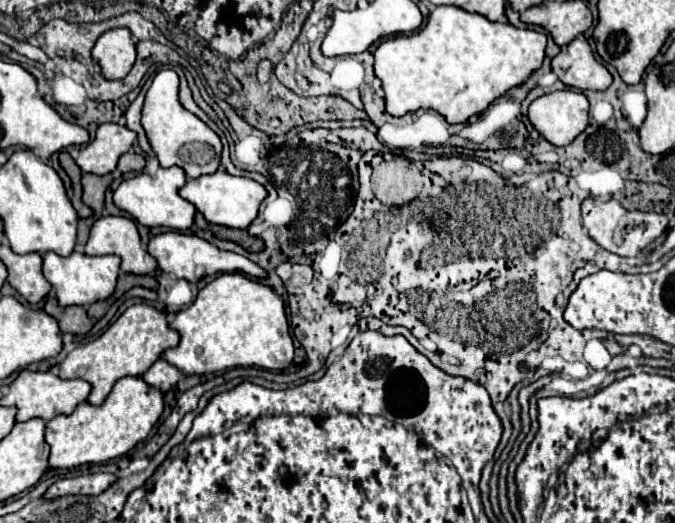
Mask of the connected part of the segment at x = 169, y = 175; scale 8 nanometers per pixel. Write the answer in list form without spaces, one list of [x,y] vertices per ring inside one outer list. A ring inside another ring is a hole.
[[[160,167],[156,171],[156,175],[138,173],[120,183],[120,187],[114,191],[114,203],[116,203],[116,207],[130,213],[138,223],[142,223],[146,227],[168,227],[168,229],[176,229],[176,231],[186,231],[194,223],[196,209],[190,201],[186,201],[178,195],[178,191],[180,191],[180,187],[184,187],[184,183],[186,183],[186,173],[184,173],[184,169],[178,169],[178,167],[168,167],[168,169]]]

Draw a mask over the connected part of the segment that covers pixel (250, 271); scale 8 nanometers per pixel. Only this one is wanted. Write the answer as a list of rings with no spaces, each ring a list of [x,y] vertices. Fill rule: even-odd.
[[[168,231],[168,233],[160,233],[156,237],[150,239],[148,243],[148,253],[158,261],[158,267],[164,271],[164,273],[174,273],[176,277],[182,277],[190,283],[196,283],[200,281],[204,275],[214,275],[214,273],[232,273],[232,271],[242,271],[244,265],[246,265],[246,275],[252,275],[252,277],[266,277],[266,273],[256,265],[252,263],[250,259],[246,259],[244,263],[244,257],[236,255],[236,253],[228,253],[228,251],[220,251],[216,245],[196,237],[196,235],[184,235],[184,233],[176,233],[176,231]]]

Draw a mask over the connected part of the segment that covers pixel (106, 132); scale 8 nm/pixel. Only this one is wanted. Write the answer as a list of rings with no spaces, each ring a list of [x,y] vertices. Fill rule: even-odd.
[[[102,123],[96,131],[94,141],[90,141],[78,155],[76,163],[84,173],[108,175],[116,169],[118,157],[136,141],[136,133],[118,123]]]

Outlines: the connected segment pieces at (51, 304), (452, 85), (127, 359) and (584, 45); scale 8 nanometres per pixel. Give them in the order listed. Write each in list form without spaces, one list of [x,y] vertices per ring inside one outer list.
[[[48,297],[44,309],[50,317],[58,321],[62,333],[78,335],[78,333],[88,333],[92,329],[92,321],[86,315],[86,307],[62,307],[58,305],[56,297]]]
[[[460,7],[432,9],[424,29],[412,35],[386,39],[376,51],[374,73],[382,81],[386,111],[392,117],[402,117],[418,109],[434,109],[448,123],[466,123],[472,115],[480,115],[492,101],[514,87],[520,87],[544,61],[546,35],[534,29],[516,29],[510,23],[492,23],[478,13],[468,13]]]
[[[136,303],[128,307],[98,339],[76,347],[62,363],[62,379],[84,379],[92,385],[88,403],[102,405],[114,383],[126,375],[144,375],[148,367],[162,357],[166,349],[172,349],[180,343],[180,333],[168,327],[164,313],[146,303]]]
[[[578,35],[570,45],[562,47],[562,51],[552,59],[552,71],[564,85],[582,91],[604,91],[612,83],[612,75],[594,59],[584,35]]]

